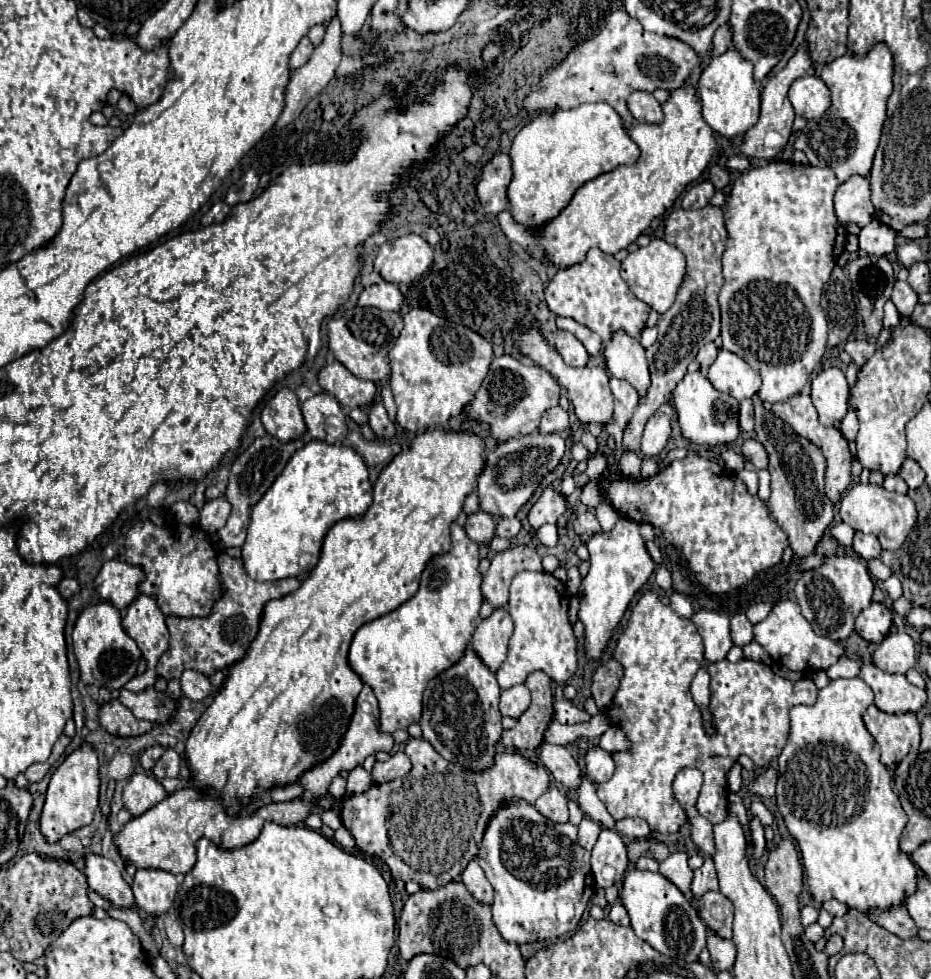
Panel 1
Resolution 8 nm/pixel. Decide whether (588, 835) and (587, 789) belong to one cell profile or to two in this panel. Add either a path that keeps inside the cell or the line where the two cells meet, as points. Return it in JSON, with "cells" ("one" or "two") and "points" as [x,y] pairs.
{"cells":"two","points":[[584,815],[587,815],[589,818],[592,818],[593,820],[595,820],[595,822],[601,824],[602,827]]}

